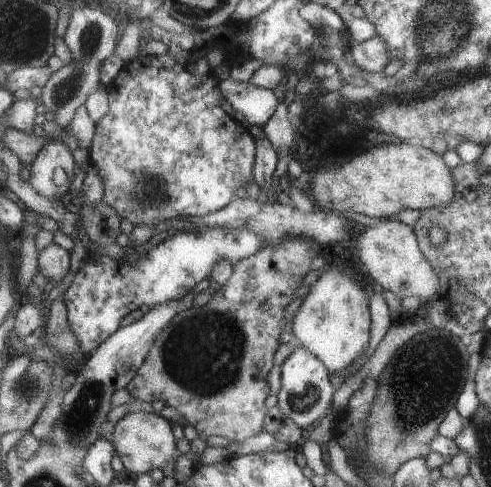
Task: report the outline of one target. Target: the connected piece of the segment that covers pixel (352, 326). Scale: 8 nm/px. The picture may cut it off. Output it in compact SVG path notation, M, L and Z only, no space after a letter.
M340 263L340 266L334 266L332 270L326 270L324 274L310 287L308 296L304 299L299 311L296 312L294 321L291 324L291 330L296 335L295 341L301 343L306 348L318 354L326 366L329 366L333 372L342 372L348 370L366 354L372 342L373 312L370 304L370 296L366 288L352 276L352 271Z

